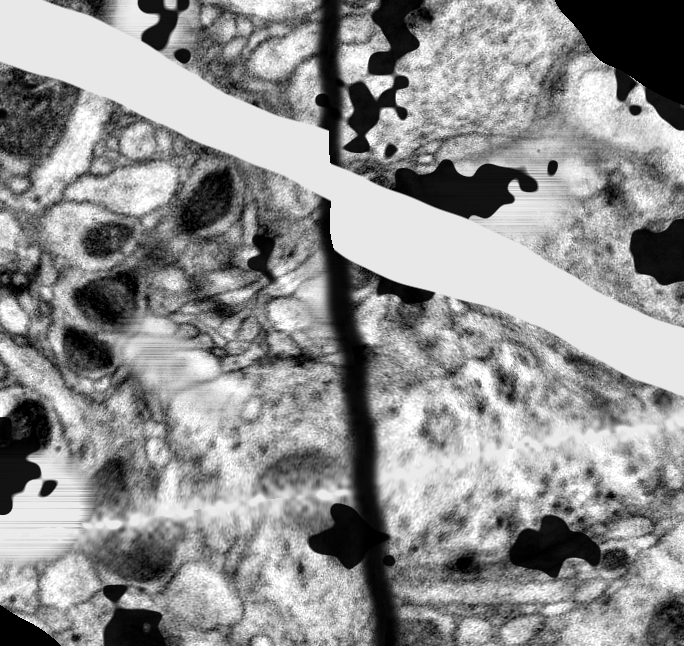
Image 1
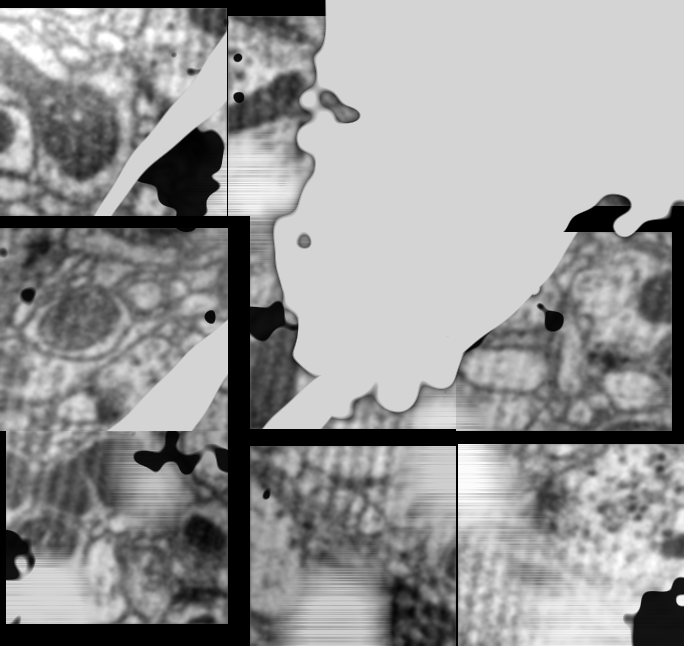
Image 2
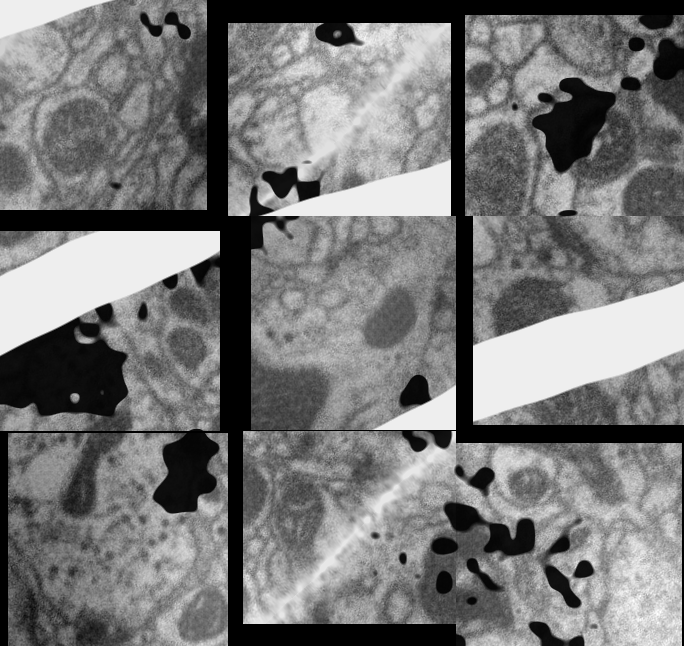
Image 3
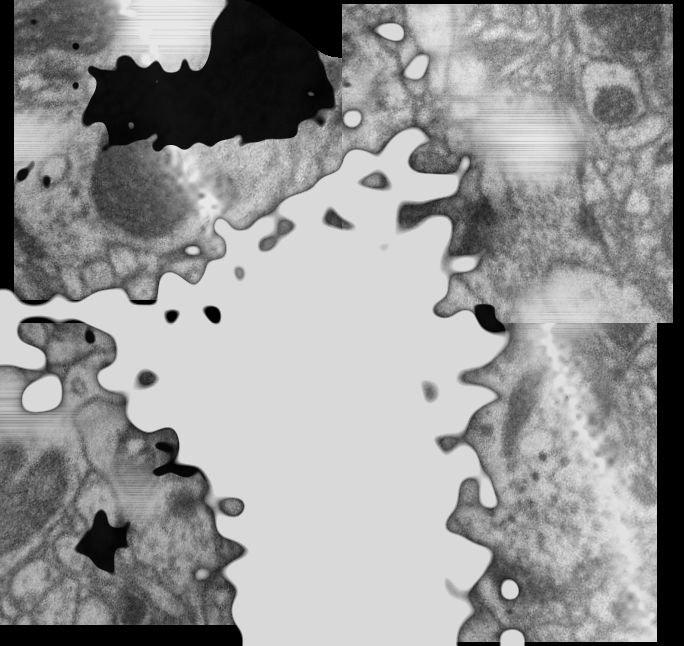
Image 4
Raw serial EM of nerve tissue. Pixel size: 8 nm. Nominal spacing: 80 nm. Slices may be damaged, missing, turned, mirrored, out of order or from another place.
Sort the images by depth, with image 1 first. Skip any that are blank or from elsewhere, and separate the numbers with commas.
1, 4, 2, 3

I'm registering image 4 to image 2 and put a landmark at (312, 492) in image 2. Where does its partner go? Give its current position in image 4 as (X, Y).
(659, 268)

